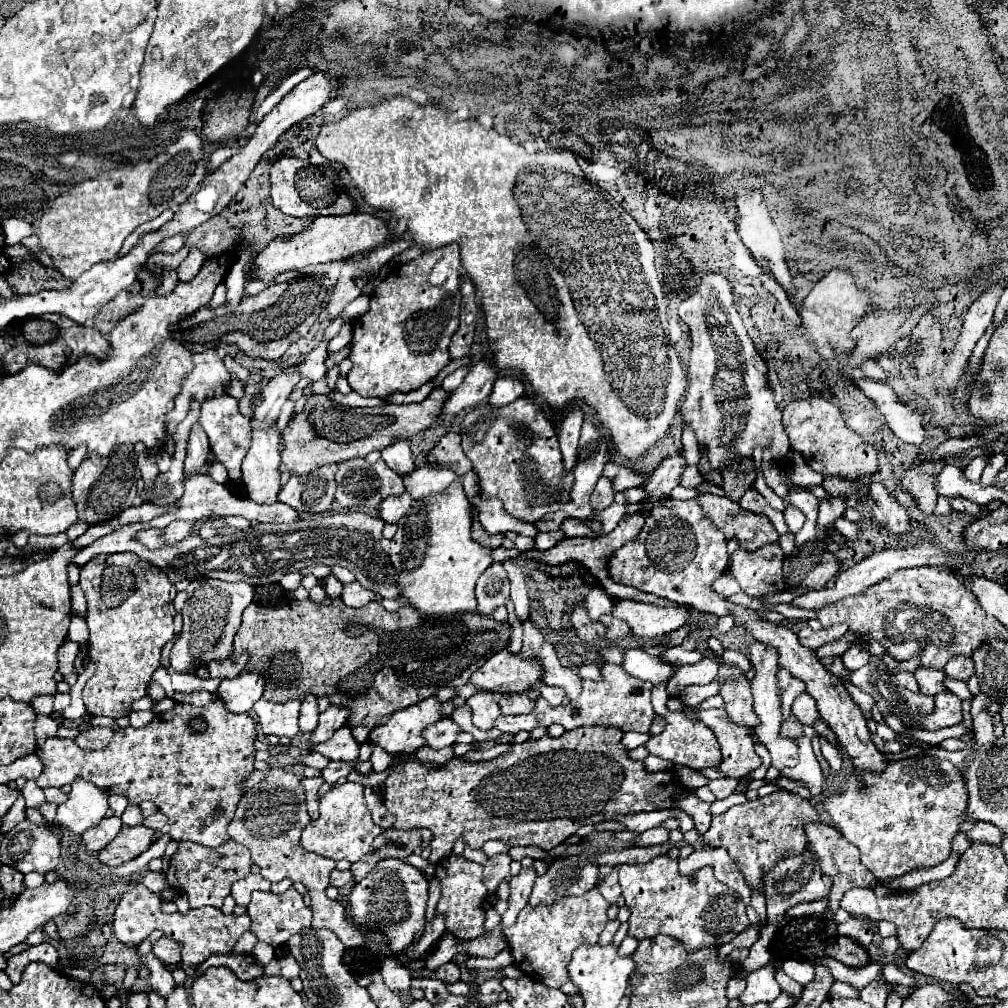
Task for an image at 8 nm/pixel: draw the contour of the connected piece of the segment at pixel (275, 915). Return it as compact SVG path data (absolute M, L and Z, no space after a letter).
M290 888L284 894L274 894L274 892L254 892L252 902L248 906L248 914L252 918L250 930L258 936L260 942L268 942L272 946L286 944L288 938L302 928L308 928L312 922L312 910L304 904L302 896Z

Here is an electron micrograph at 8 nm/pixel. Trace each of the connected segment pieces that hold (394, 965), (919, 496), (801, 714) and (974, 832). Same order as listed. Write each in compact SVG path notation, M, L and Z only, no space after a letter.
M392 954L384 956L380 974L384 976L386 986L394 992L402 992L402 990L410 988L410 970L406 966L402 966Z
M912 471L914 471L912 474L906 474L906 478L904 478L904 488L914 494L918 506L926 514L934 514L936 498L938 498L938 492L936 492L934 484L936 484L938 473Z
M800 694L800 698L796 698L796 702L792 704L792 714L802 722L802 724L808 724L812 726L816 722L818 716L818 708L816 708L816 702L806 694Z
M976 822L976 826L972 830L966 832L974 842L982 840L982 842L990 842L990 844L1000 844L1002 842L1002 834L1000 830L996 830L996 826L992 826L990 822Z

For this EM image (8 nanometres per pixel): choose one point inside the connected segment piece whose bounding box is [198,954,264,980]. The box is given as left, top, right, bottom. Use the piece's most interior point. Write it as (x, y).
(245, 966)

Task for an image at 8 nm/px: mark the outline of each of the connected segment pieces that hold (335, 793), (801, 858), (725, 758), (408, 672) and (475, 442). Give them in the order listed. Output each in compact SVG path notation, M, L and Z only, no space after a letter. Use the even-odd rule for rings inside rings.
M344 782L332 786L322 798L320 798L320 816L316 822L310 822L302 832L302 846L308 852L316 852L324 858L332 860L350 860L356 862L364 854L368 854L372 840L382 832L380 826L376 826L370 818L370 810L364 800L364 786L356 782Z
M804 850L798 856L788 856L784 860L780 860L772 870L768 870L762 876L764 882L764 898L766 898L766 926L762 930L760 940L772 940L774 938L774 930L782 918L782 914L798 904L798 902L814 902L820 898L826 898L830 894L832 888L832 878L828 878L822 870L820 870L820 862L816 858L816 854L812 854L810 850Z
M724 708L716 710L702 710L698 712L698 718L706 724L716 728L720 746L722 746L722 762L718 766L720 772L724 772L728 778L744 778L752 770L756 770L762 760L754 752L754 740L752 740L752 728L750 726L736 726L732 722Z
M326 598L324 602L292 600L280 606L250 604L242 614L242 624L234 636L234 654L250 654L246 670L258 670L266 678L264 698L270 702L286 702L292 698L304 700L308 692L316 696L328 696L336 706L350 708L350 730L356 742L368 742L368 734L374 726L388 722L388 718L402 708L408 708L428 696L434 696L438 688L458 688L468 684L468 678L496 652L504 650L510 640L510 624L498 622L490 616L474 612L452 614L452 618L422 618L408 602L400 602L398 612L386 612L380 602L370 602L364 608L350 608L342 598ZM378 630L396 630L390 636Z
M528 396L516 398L508 406L490 406L490 404L474 406L462 420L460 436L462 436L462 450L470 458L474 470L480 476L482 496L484 498L492 498L492 496L500 498L504 502L506 512L512 514L514 518L528 522L528 524L536 524L536 522L544 520L546 514L556 512L566 502L570 502L568 490L572 490L574 470L564 474L562 454L560 454L554 424L542 412L542 408L534 400L530 400Z

